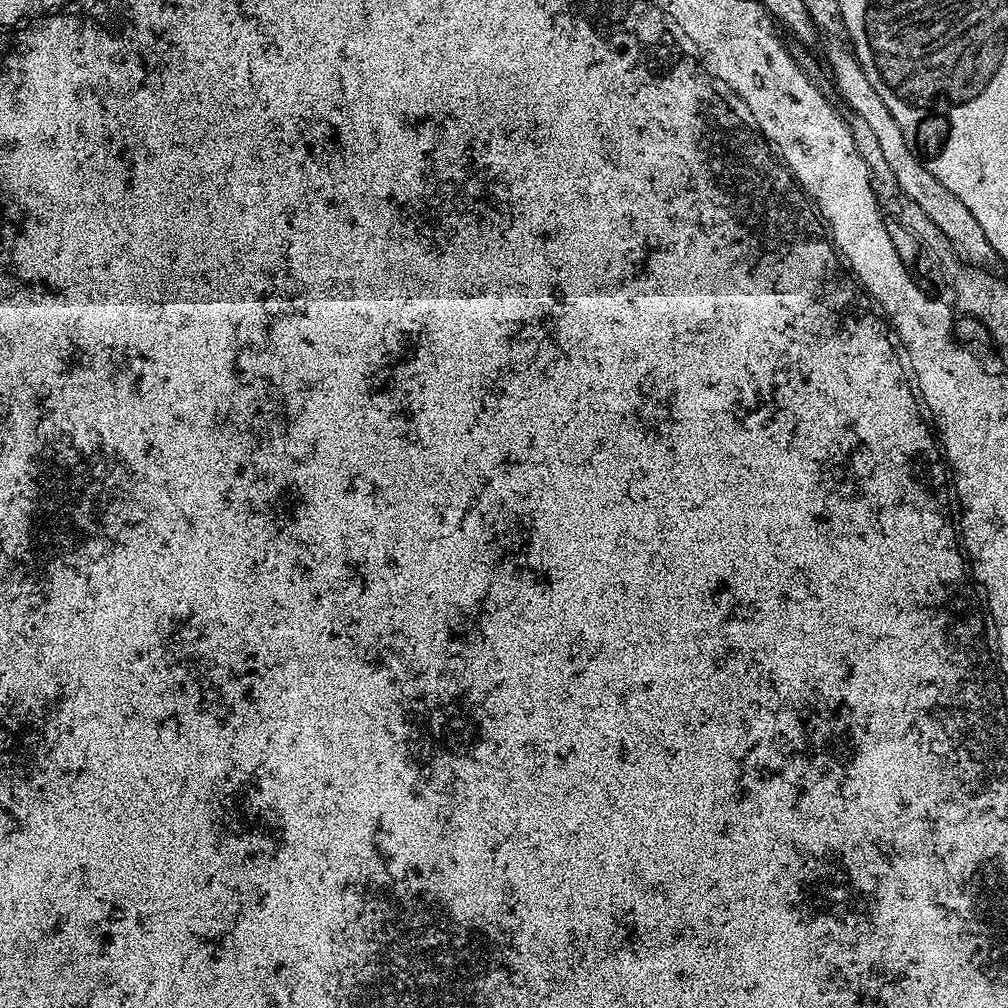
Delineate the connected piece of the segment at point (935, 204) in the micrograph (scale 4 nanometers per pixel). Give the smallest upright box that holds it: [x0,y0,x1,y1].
[828,48,994,266]

